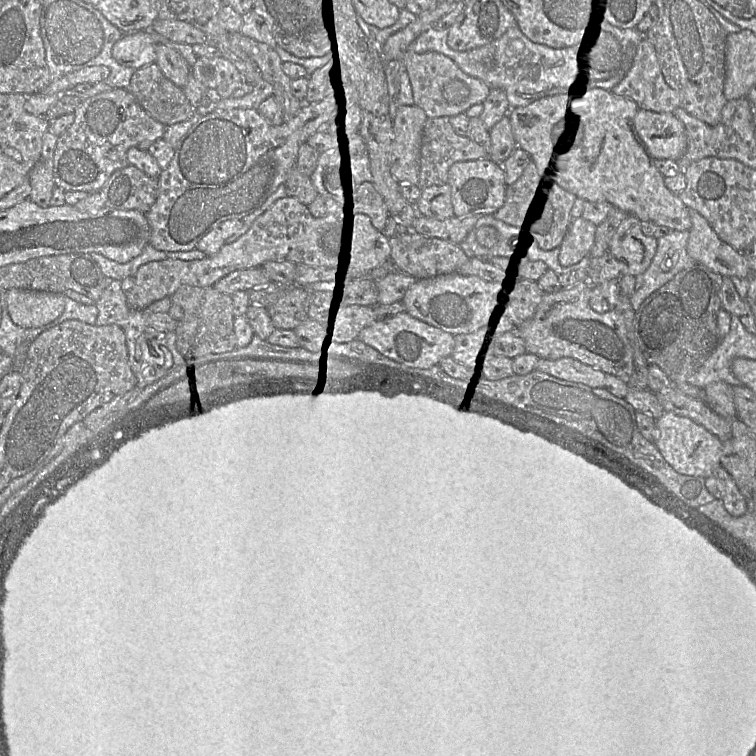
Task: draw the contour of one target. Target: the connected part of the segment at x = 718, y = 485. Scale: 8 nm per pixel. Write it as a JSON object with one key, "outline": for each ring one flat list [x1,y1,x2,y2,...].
{"outline":[[722,465,712,474,704,478,709,493,723,503,726,511,732,516,739,517,750,509,750,500,741,493,732,476]]}

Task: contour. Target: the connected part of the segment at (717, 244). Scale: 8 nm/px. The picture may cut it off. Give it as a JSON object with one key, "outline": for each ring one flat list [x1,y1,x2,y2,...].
{"outline":[[689,209,692,227,687,244,688,255,723,277,752,276,744,254,722,241,708,221,697,211]]}

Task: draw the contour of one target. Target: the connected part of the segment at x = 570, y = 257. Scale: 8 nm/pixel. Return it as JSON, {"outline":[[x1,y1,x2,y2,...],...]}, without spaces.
{"outline":[[584,218,571,222,560,245,559,262,562,266,577,264,588,257,595,243,597,226]]}

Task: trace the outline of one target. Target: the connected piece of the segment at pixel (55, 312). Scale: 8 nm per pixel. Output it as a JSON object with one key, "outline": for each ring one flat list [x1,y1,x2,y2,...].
{"outline":[[11,288,6,291,12,321,23,328,44,326,59,317,65,308,65,294]]}

